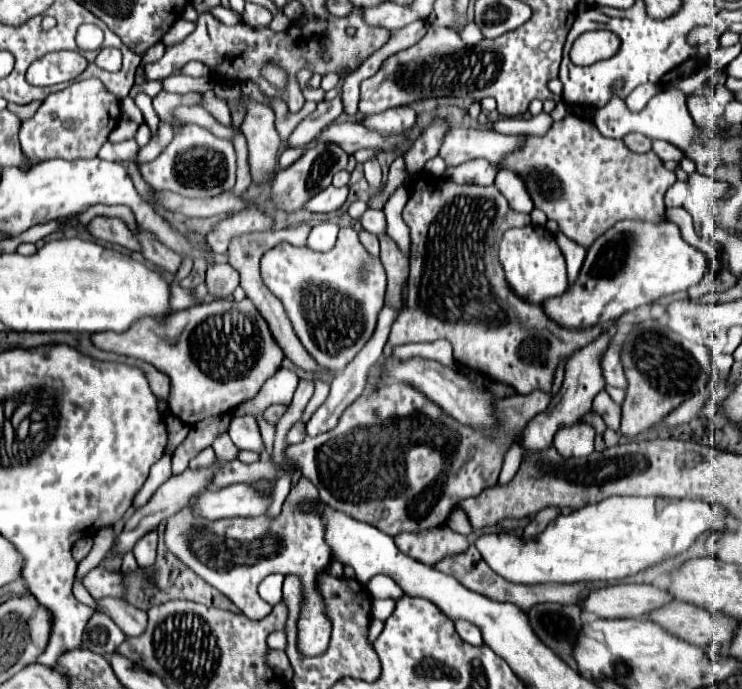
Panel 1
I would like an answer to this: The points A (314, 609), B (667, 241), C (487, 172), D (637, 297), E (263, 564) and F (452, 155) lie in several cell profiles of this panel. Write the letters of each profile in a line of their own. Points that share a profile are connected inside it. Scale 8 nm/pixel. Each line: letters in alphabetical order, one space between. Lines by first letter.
A E
B D
C
F

